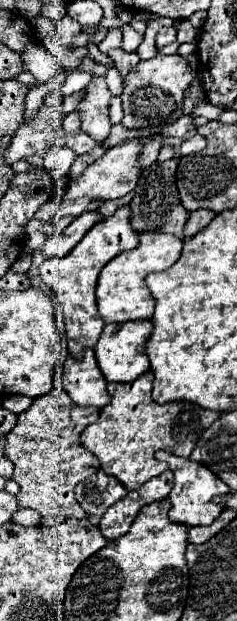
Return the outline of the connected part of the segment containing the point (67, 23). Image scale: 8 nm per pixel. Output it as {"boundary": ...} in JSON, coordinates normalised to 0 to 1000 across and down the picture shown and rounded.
{"boundary":[[[266,27],[241,40],[249,40],[257,66],[266,66],[291,79],[325,79],[325,72],[308,72],[308,63],[316,63],[316,56],[342,53],[342,40],[325,40],[325,34],[308,34],[300,27]]]}

